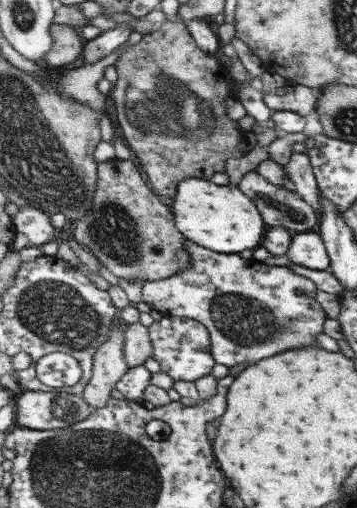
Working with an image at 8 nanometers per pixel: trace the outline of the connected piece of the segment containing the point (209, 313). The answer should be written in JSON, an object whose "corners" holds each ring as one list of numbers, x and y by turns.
{"corners":[[186,241,191,264,180,273,143,284,143,302,163,316,189,317,201,321,211,333,211,349,218,364,228,368,258,363,277,353,292,348,318,346,314,335,322,331,324,313,314,300,314,284,309,278,286,269,286,266,266,265,256,259,244,259,238,253,214,253]]}

